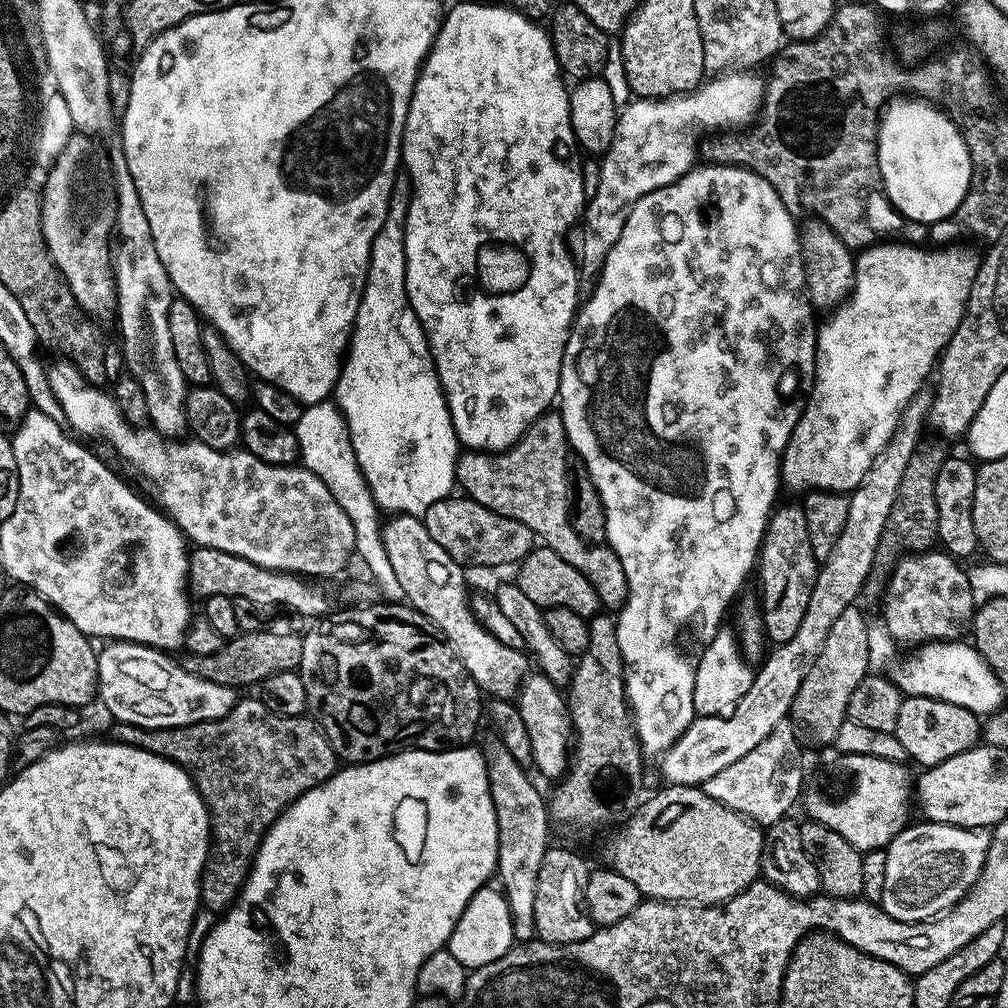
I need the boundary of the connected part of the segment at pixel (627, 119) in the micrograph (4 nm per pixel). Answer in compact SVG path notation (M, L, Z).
M729 70L713 75L711 78L705 79L700 87L695 88L693 92L682 92L679 96L665 96L663 98L636 98L628 104L619 109L616 117L616 129L614 130L614 138L610 142L610 150L605 152L600 160L600 177L598 178L598 190L590 193L590 199L587 201L586 207L582 213L582 225L584 224L584 236L588 239L588 260L592 264L599 265L602 260L602 254L607 252L612 247L614 242L618 242L618 238L622 234L622 226L628 217L628 209L633 204L638 202L638 198L642 198L646 194L650 194L654 190L658 190L667 184L673 184L677 178L684 176L697 163L696 152L698 156L698 140L696 144L696 135L699 132L708 131L712 133L727 133L729 130L744 130L755 121L756 117L760 115L760 106L764 103L764 90L766 87L766 80L763 75L759 76L756 70Z

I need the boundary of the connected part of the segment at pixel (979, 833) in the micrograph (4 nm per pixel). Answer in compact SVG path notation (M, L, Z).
M909 823L908 827L901 830L888 844L886 849L886 882L882 882L882 896L879 902L880 907L886 910L886 914L890 914L890 918L901 920L902 922L910 922L911 924L915 924L918 920L930 920L933 916L939 916L940 913L948 911L949 908L954 907L971 890L974 882L979 878L980 872L984 869L986 854L990 850L990 842L992 841L991 831L986 828L959 828L949 824L919 823Z

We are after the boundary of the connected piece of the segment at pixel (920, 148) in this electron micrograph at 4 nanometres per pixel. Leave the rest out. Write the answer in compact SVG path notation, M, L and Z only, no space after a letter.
M907 94L893 99L878 117L876 153L884 195L888 197L893 208L903 214L905 220L927 225L945 220L955 214L966 198L974 169L959 128L944 113L943 108Z

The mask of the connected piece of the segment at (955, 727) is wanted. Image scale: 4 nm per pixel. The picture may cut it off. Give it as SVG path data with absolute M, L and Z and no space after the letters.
M908 696L898 713L895 734L909 758L913 761L916 759L920 766L931 766L946 762L946 758L954 758L954 754L962 754L973 747L981 739L982 724L976 713L962 706L954 706L954 702L942 702L925 696Z

